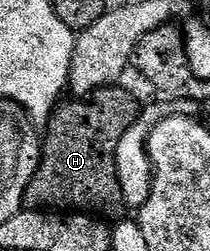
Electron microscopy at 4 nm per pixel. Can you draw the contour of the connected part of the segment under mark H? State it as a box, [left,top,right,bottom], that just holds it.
[24,87,141,222]

